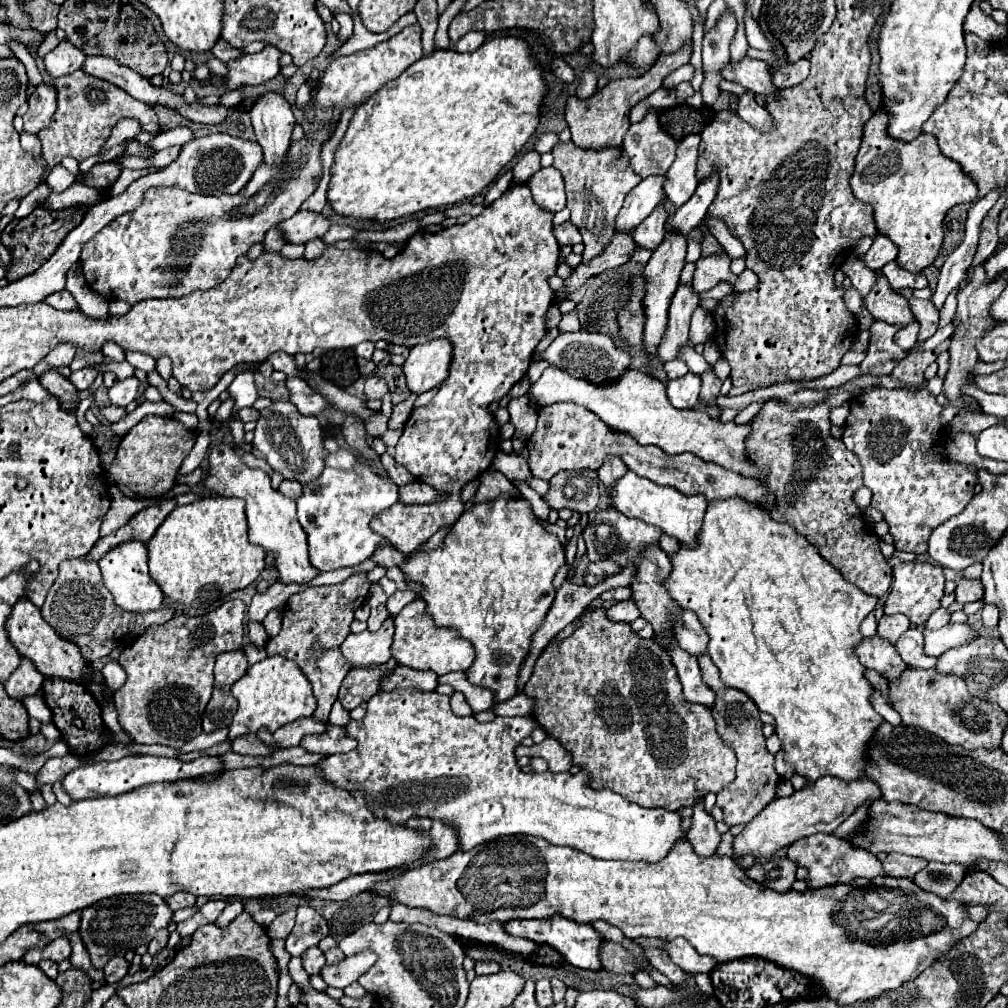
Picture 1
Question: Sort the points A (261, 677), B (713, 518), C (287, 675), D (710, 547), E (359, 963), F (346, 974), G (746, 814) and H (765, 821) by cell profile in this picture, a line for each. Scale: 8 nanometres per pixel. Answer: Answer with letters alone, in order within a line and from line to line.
A C
B D
E F
G
H

